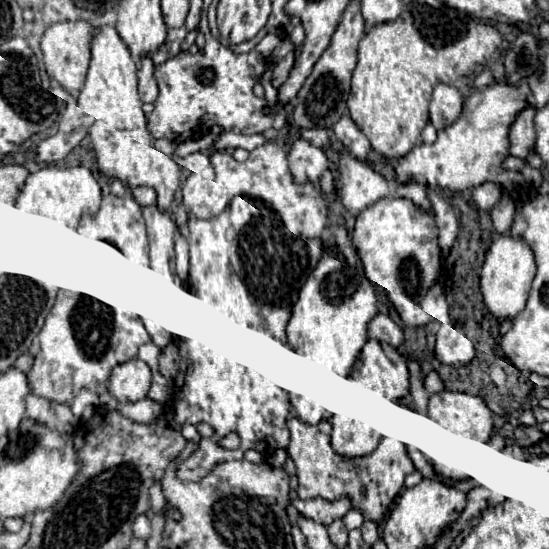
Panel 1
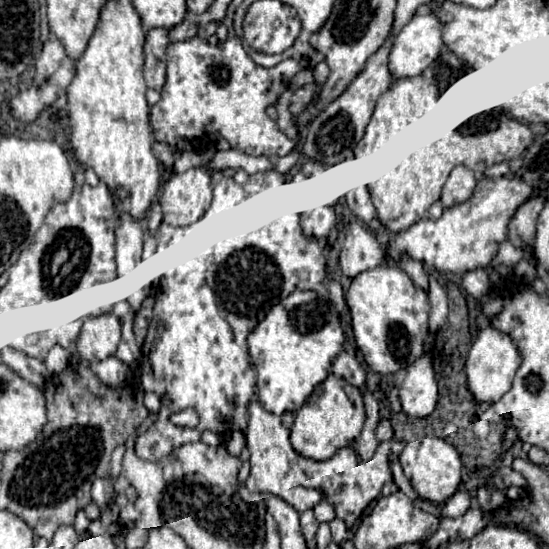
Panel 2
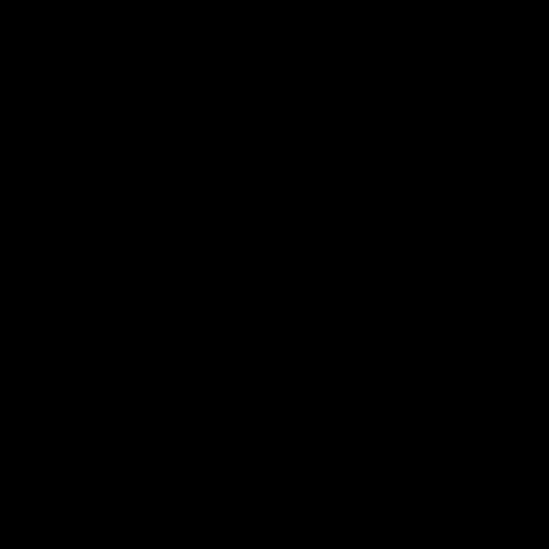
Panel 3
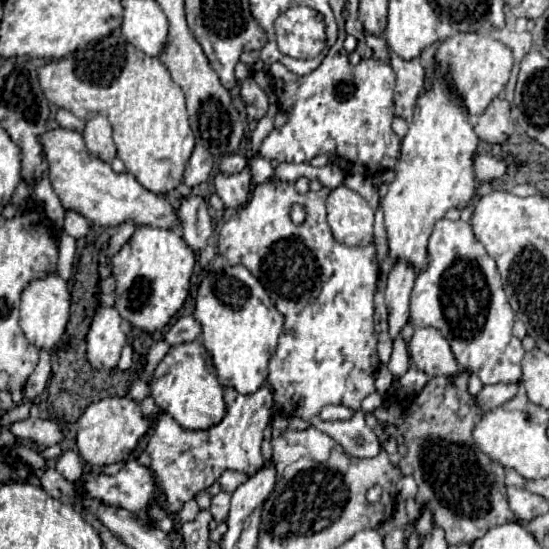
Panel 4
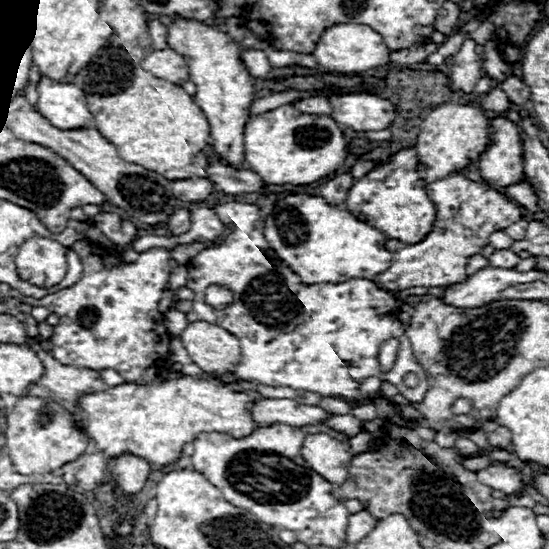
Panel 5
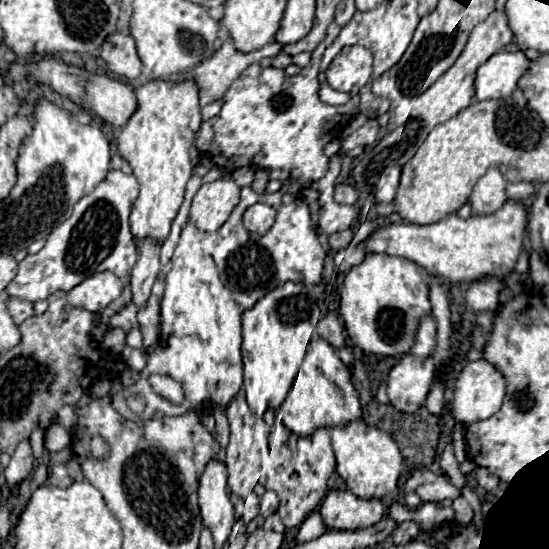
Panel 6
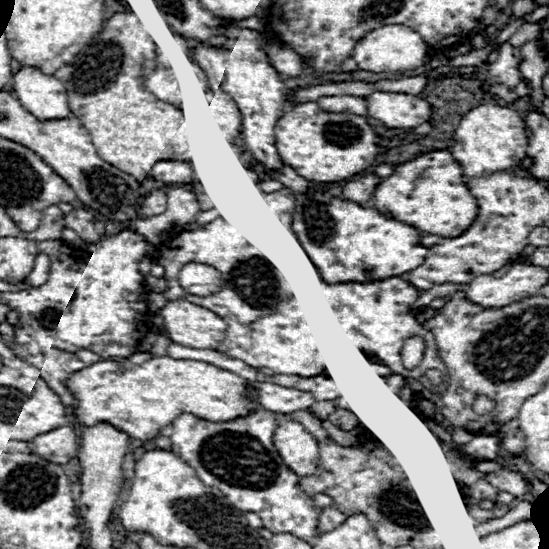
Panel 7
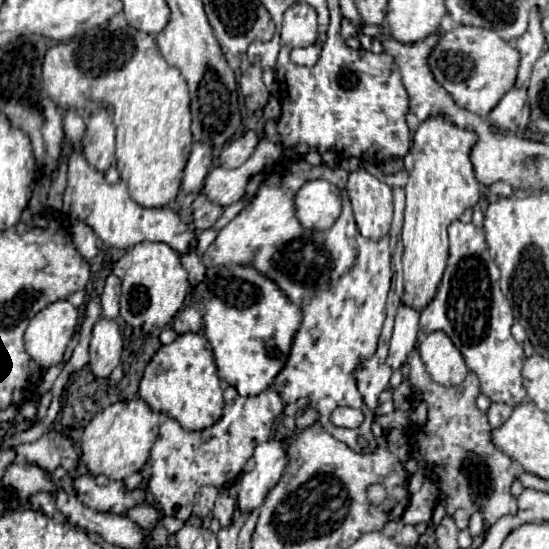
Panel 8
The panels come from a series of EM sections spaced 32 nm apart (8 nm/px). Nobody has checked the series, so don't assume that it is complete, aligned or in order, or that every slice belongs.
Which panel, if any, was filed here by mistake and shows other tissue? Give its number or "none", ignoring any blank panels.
none

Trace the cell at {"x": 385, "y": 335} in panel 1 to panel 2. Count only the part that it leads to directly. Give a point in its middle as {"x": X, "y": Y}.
{"x": 346, "y": 366}

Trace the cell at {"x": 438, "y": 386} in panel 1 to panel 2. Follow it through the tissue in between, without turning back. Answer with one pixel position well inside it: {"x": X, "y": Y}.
{"x": 385, "y": 432}

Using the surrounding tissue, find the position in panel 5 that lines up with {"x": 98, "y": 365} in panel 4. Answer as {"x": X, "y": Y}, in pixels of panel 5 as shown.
{"x": 390, "y": 111}

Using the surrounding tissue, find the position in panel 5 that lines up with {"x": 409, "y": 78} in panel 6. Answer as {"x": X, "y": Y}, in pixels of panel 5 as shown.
{"x": 45, "y": 193}

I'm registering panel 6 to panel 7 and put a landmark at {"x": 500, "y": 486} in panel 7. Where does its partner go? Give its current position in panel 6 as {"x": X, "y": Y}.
{"x": 17, "y": 451}

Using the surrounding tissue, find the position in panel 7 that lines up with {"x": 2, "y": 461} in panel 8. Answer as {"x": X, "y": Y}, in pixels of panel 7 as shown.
{"x": 522, "y": 34}

